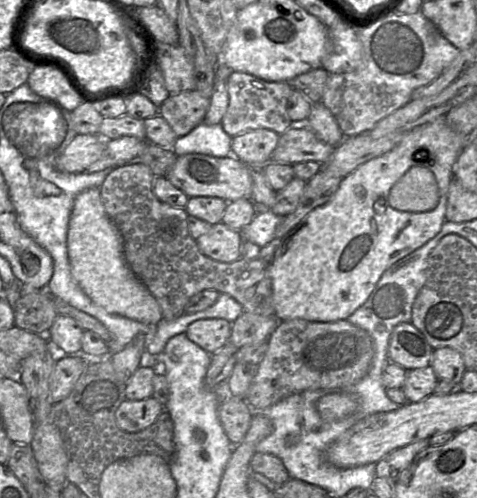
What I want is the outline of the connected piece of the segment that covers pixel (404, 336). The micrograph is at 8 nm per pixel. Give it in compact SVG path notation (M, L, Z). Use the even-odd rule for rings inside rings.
M411 321L396 325L390 335L389 360L406 371L430 366L433 350Z

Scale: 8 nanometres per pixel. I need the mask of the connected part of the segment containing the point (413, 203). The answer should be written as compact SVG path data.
M425 166L411 167L394 184L389 203L408 212L426 212L438 204L438 186L434 174Z

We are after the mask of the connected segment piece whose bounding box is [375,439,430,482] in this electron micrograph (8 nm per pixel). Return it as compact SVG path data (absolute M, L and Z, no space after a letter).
M424 439L391 452L377 463L376 477L397 482L401 474L410 467L415 457L428 447L430 447L429 439Z

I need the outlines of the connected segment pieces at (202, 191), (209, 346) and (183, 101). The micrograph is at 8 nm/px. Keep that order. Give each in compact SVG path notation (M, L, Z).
M203 154L178 156L166 178L190 197L218 197L227 202L251 199L250 168L235 157L218 158Z
M219 318L199 319L188 326L185 334L201 349L214 354L228 343L231 325L227 320Z
M197 90L170 95L159 108L160 115L179 138L203 122L210 106L210 99Z

